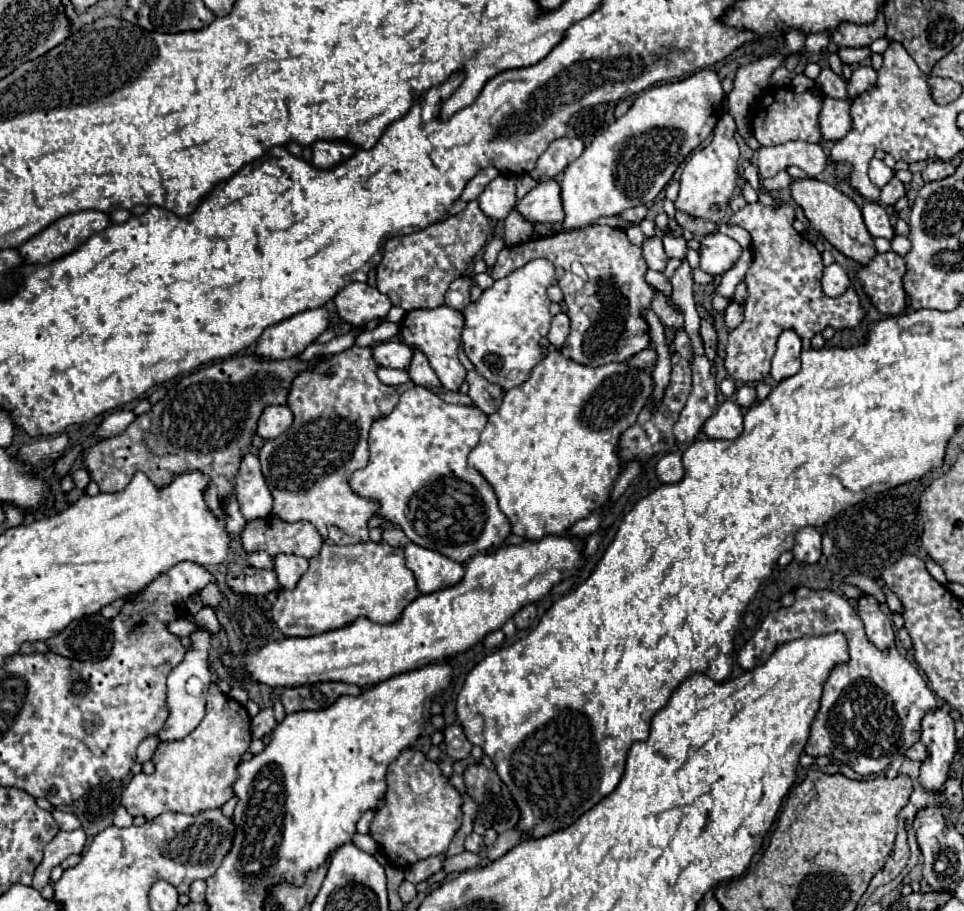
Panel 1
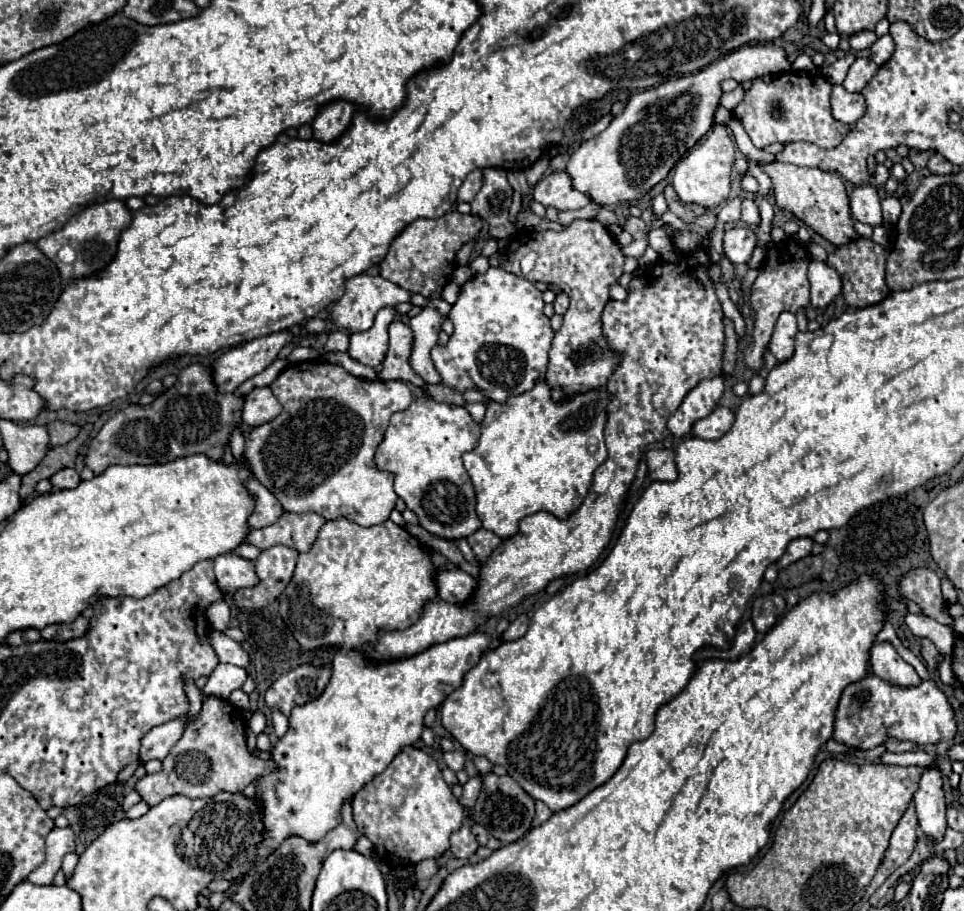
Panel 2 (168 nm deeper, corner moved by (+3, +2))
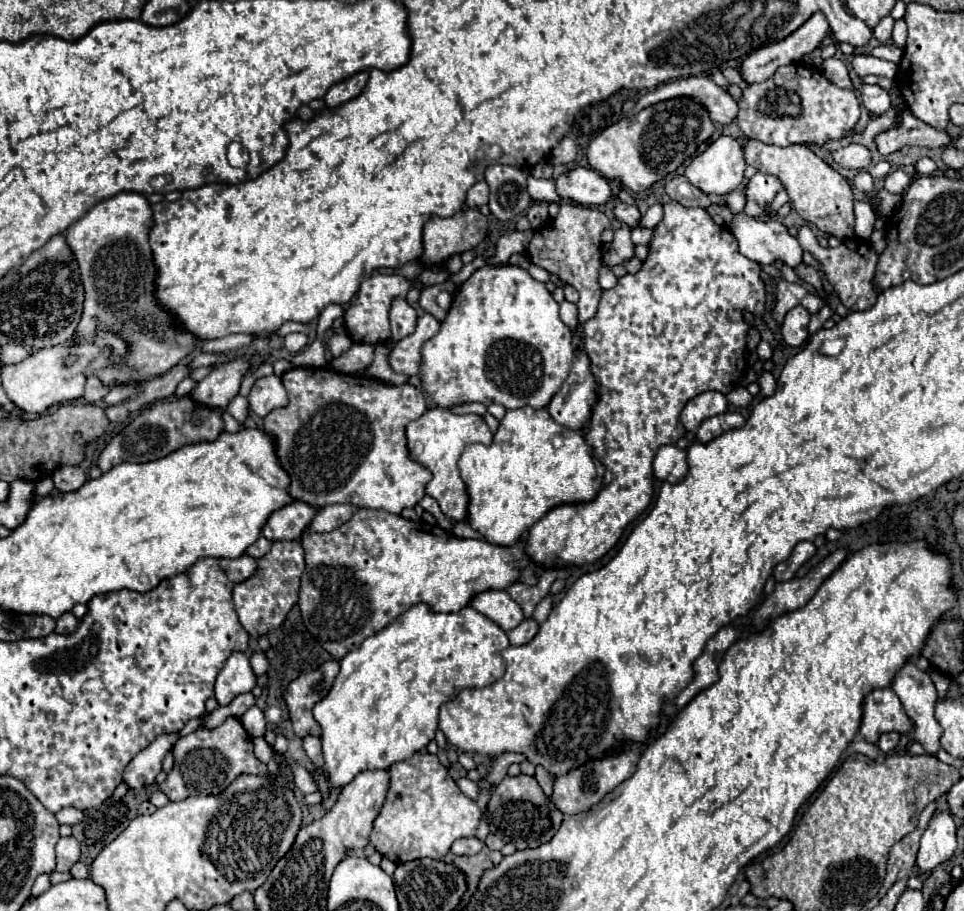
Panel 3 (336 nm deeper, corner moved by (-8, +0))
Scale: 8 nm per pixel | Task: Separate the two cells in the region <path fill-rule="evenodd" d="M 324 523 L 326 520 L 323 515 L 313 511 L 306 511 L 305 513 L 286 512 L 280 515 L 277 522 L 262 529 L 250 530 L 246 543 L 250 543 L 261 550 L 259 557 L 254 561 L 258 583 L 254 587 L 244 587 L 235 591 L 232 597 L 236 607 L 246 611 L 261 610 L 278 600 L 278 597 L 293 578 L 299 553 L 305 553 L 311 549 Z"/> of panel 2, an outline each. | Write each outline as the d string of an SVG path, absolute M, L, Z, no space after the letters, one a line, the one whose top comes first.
M313 511L286 512L280 515L277 522L262 529L250 530L246 543L260 550L274 547L274 545L287 545L287 547L296 549L298 553L305 553L315 543L324 523L326 520L323 515Z
M274 545L261 550L255 559L255 573L258 583L244 587L232 596L239 610L261 610L269 606L283 593L291 582L299 553L287 545Z

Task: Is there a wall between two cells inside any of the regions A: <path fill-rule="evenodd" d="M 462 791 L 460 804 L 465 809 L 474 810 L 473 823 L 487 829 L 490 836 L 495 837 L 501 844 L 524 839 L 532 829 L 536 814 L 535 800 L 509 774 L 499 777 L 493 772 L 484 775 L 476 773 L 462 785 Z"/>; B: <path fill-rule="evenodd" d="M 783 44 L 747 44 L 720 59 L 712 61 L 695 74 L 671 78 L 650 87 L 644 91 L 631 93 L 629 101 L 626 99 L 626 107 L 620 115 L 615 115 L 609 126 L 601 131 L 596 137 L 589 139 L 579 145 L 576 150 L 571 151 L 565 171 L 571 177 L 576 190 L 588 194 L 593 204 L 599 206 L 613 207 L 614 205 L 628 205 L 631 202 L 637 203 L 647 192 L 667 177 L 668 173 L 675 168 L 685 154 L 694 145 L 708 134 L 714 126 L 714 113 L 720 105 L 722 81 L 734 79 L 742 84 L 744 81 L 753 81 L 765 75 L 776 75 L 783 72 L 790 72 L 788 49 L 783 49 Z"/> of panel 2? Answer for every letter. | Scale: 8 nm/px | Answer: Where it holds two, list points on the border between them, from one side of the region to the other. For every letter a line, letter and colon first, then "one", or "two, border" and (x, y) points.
A: two, border (483, 775), (483, 787), (473, 808)
B: one

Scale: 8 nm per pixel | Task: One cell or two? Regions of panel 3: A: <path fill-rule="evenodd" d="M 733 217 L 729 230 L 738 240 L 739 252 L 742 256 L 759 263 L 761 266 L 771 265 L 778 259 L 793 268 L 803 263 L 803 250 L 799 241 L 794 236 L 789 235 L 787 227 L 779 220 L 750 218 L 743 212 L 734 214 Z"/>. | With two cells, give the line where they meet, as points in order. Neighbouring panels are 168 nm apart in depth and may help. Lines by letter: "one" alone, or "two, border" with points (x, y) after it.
A: one

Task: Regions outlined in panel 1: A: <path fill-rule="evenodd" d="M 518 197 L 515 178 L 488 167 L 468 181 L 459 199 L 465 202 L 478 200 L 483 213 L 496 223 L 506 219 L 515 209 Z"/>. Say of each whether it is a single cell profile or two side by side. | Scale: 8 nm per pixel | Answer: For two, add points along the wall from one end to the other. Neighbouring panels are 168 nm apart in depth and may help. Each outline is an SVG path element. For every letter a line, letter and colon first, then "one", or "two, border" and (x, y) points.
A: two, border (500, 174), (483, 189), (477, 199)

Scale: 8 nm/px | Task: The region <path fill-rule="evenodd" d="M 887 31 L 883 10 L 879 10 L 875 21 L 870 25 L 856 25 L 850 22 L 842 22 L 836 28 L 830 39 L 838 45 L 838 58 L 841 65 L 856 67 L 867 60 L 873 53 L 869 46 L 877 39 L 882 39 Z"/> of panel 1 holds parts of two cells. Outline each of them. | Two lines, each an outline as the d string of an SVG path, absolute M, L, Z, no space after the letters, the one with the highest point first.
M879 10L875 21L870 25L856 25L850 22L842 22L836 28L830 39L834 41L838 48L860 48L869 47L877 39L882 39L887 31L883 10Z
M869 47L860 48L840 48L838 49L838 58L840 59L841 65L850 65L856 67L859 63L867 60L873 53L870 52Z

